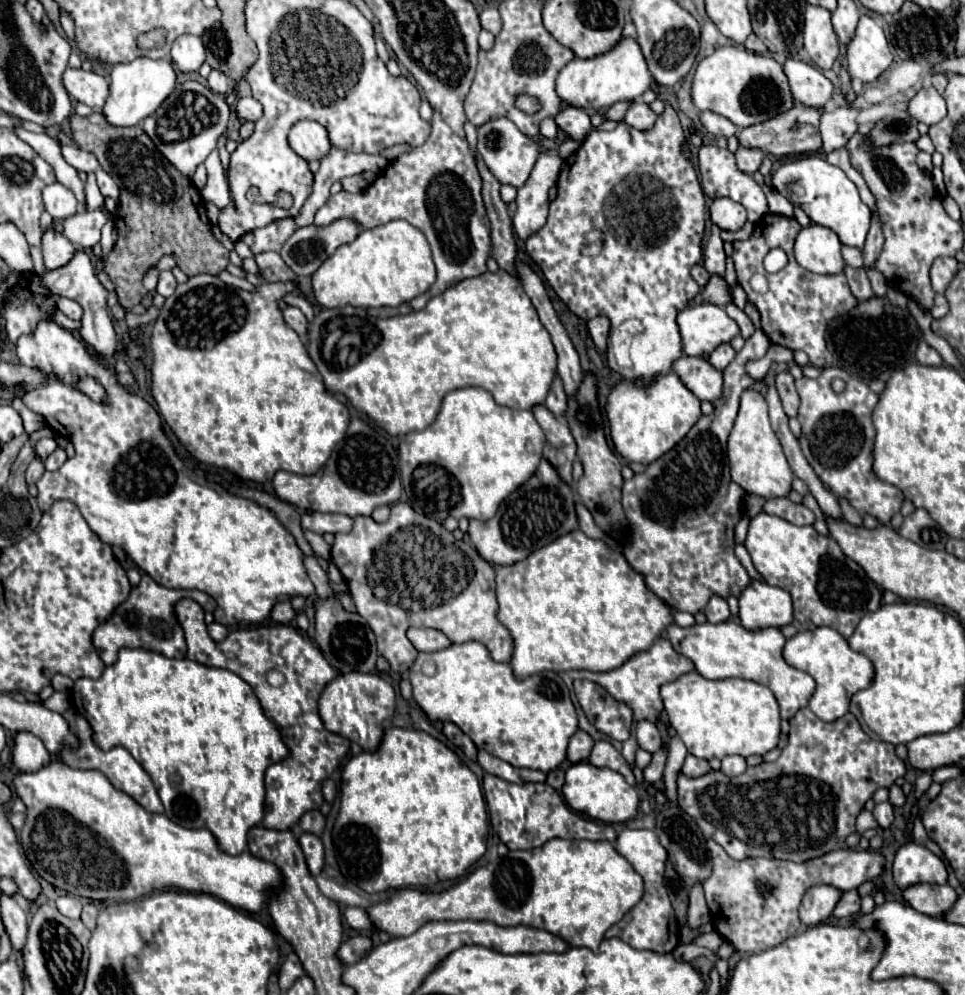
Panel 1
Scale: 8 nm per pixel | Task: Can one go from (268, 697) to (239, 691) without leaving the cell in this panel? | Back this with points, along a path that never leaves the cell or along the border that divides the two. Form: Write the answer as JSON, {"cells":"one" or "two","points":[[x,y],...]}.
{"cells":"two","points":[[194,661],[207,667],[227,669],[227,671],[236,673],[243,681],[246,681],[257,696],[263,713],[278,727],[287,749]]}

